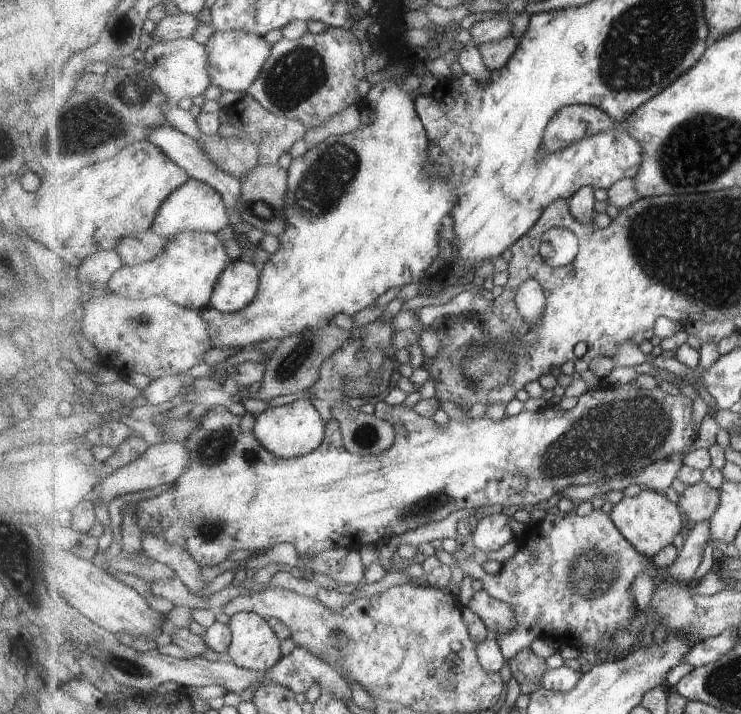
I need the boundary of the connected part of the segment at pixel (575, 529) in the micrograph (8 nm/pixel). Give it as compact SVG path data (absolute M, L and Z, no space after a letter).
M552 509L541 522L527 525L525 534L517 538L518 552L503 563L496 574L487 574L482 564L472 558L459 561L441 549L435 550L434 556L444 564L457 564L465 576L481 581L491 597L514 609L516 626L511 632L497 636L496 640L506 659L517 656L521 650L530 648L535 640L542 639L579 650L590 646L601 660L605 660L611 657L608 642L637 612L631 595L637 574L645 571L655 582L665 578L692 584L695 572L703 562L705 548L712 539L710 519L695 524L675 564L661 569L630 544L609 514L595 510L581 517Z

